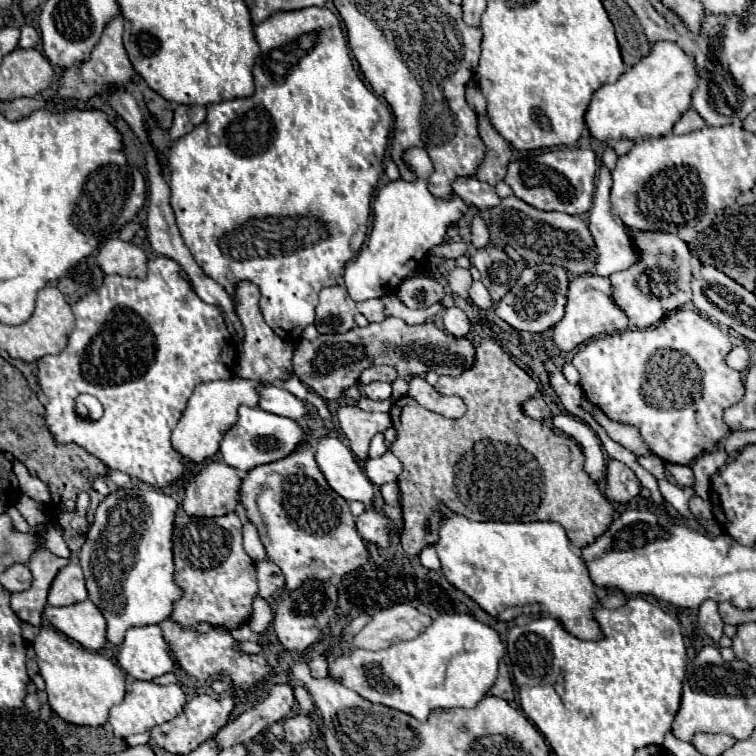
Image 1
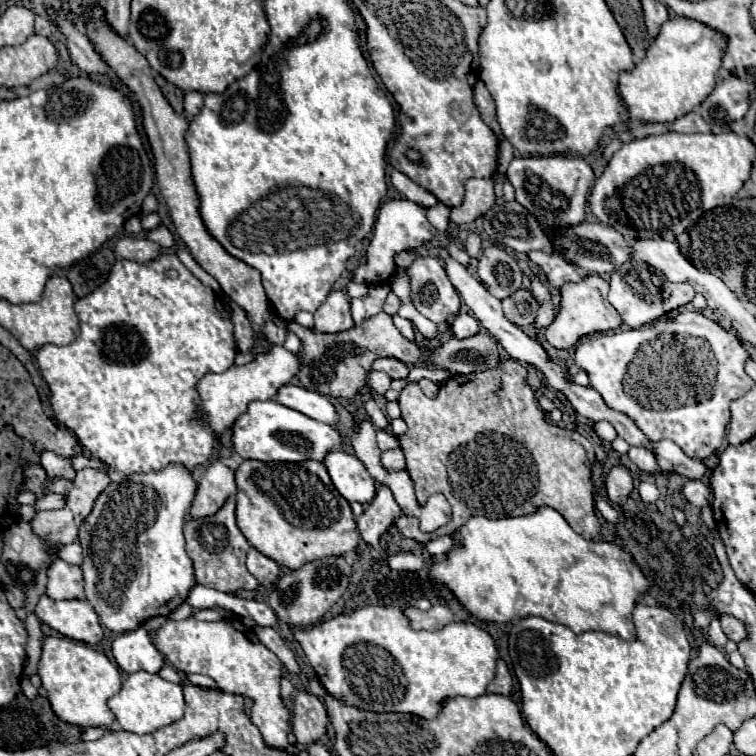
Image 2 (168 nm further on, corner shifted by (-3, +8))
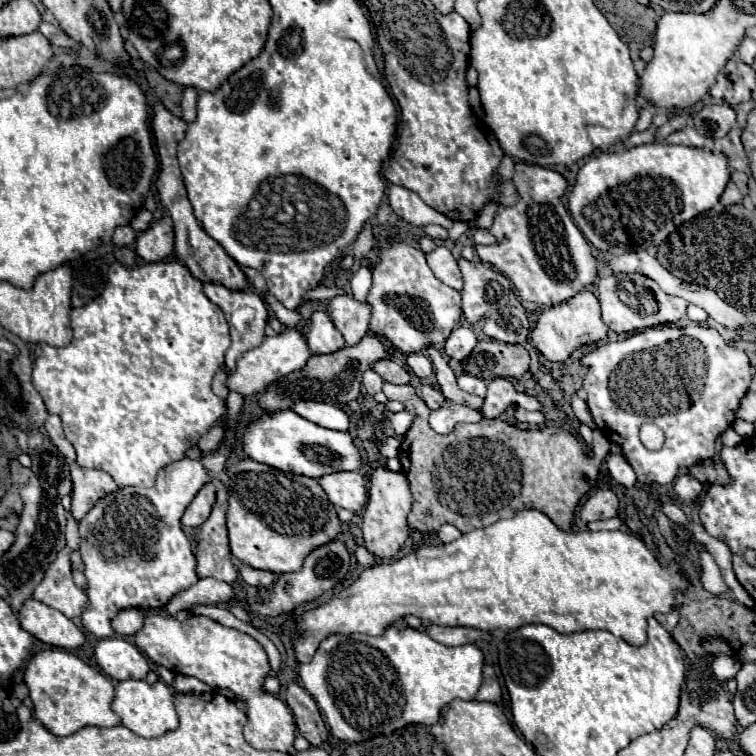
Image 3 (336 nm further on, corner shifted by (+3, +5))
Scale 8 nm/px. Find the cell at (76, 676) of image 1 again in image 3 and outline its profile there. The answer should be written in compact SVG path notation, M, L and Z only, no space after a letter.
M46 648L38 652L26 666L24 682L30 690L36 718L52 734L68 736L84 726L112 728L120 724L120 718L110 710L110 702L114 698L114 686L110 678L70 652L60 648Z

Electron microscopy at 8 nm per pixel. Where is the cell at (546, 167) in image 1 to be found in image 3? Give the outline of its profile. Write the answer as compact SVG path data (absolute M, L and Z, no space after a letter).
M516 162L512 182L518 192L518 202L514 206L498 204L492 224L492 234L500 244L476 246L476 252L482 262L494 266L512 280L520 298L542 306L556 306L594 282L596 258L592 256L584 234L568 214L564 204L568 182L560 172Z

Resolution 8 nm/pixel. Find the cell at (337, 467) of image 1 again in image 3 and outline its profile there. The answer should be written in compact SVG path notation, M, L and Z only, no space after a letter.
M356 470L326 474L324 478L318 478L318 484L324 488L334 506L358 512L368 502L366 478Z

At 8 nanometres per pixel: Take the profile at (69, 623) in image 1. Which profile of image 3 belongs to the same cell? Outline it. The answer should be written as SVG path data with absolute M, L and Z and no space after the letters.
M34 598L24 602L18 618L26 632L34 634L46 644L72 650L80 648L86 642L82 628L78 628L70 618L60 614L60 610L52 610L50 606L36 602Z

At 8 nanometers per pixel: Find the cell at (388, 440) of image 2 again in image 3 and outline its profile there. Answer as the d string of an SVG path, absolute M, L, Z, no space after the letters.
M384 436L384 440L378 444L378 450L384 458L394 458L398 454L398 448L400 448L400 442L394 436Z

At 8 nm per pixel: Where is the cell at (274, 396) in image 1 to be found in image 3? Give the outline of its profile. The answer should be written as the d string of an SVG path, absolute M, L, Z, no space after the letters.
M300 400L300 402L292 404L292 410L298 416L302 416L322 428L330 428L330 430L348 430L348 424L350 424L346 412L342 412L340 408L336 408L332 404L324 404L324 402Z

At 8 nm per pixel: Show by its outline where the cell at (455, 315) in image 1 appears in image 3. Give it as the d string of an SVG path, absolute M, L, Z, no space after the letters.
M462 324L462 326L456 326L452 330L450 338L444 344L444 352L448 358L462 362L474 350L474 346L476 346L476 336L474 336L472 328Z

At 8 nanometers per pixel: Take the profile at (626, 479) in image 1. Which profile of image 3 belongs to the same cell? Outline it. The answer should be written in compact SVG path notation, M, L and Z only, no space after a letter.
M598 490L580 510L580 518L584 522L592 520L604 520L604 518L614 518L618 514L620 500L612 490Z

